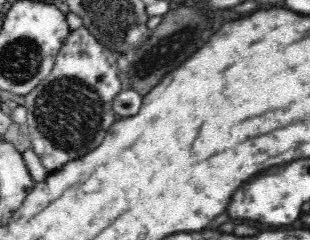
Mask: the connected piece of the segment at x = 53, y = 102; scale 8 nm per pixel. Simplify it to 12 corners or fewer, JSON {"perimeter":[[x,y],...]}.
{"perimeter":[[83,25],[24,96],[49,173],[116,123],[116,58]]}

